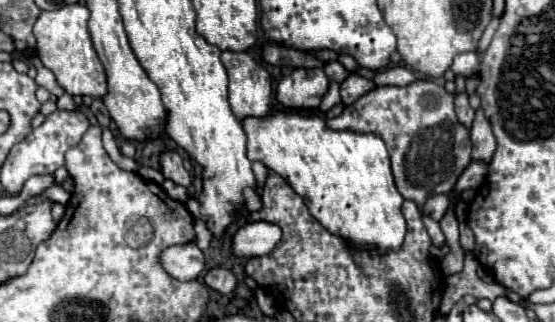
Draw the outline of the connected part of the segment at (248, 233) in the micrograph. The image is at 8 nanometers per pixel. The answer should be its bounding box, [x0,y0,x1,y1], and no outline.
[232,222,282,258]

